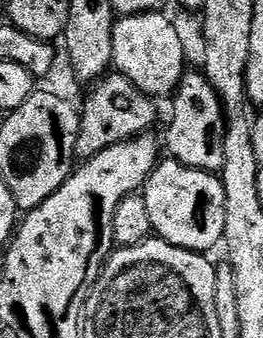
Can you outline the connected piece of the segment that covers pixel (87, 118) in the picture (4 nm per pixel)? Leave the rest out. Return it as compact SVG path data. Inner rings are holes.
M114 73L100 84L103 86L91 92L86 107L81 107L82 130L78 133L78 150L84 152L83 155L93 156L121 142L129 142L147 133L151 129L150 125L158 118L155 99L144 93L125 74Z

